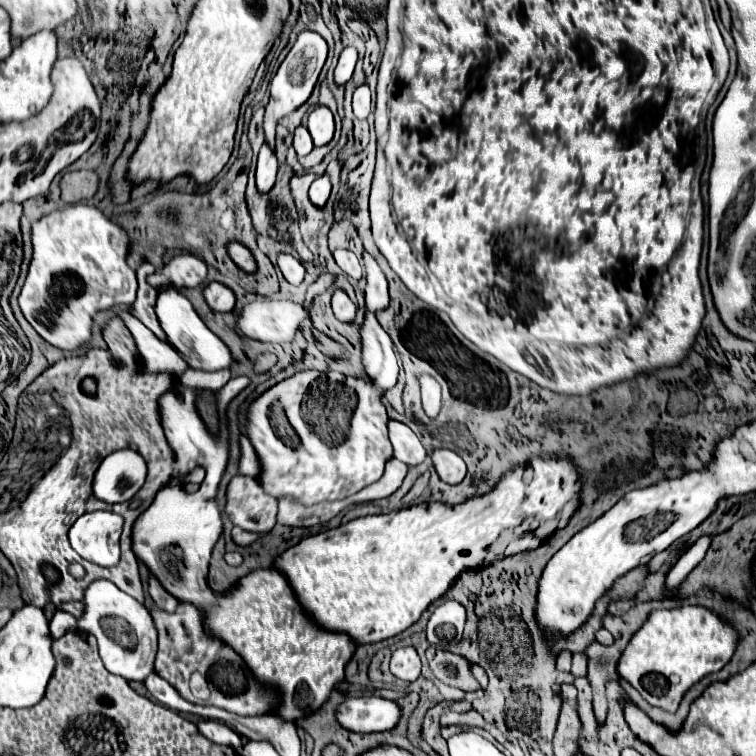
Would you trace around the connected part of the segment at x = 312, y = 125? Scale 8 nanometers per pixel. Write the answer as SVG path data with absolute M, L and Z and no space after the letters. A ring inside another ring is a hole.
M318 104L308 116L308 130L312 134L314 146L324 146L332 140L334 136L334 116L330 108Z

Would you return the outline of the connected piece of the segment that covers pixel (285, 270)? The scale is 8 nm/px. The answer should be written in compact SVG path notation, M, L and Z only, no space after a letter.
M280 254L278 256L278 266L280 266L284 278L290 284L294 284L294 286L302 284L302 280L304 280L304 266L302 266L302 262L298 258L294 258L290 254Z

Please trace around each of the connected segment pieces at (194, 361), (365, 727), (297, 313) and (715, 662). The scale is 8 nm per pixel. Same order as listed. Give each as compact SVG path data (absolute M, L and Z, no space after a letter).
M176 288L160 290L158 300L156 300L156 316L158 316L160 328L166 334L168 344L186 360L190 368L214 372L214 370L222 370L230 366L232 358L230 358L230 350L226 348L226 344L206 328L206 324L202 322L202 318L196 314L194 306L190 304L190 300L184 294L180 294Z
M368 696L348 698L338 706L338 722L352 732L382 732L394 728L402 718L396 702Z
M254 300L242 308L232 328L242 338L270 342L270 344L284 344L294 340L298 324L306 318L310 318L310 310L302 304L290 302L290 300Z
M702 606L654 610L622 652L622 658L618 660L618 674L626 678L648 704L676 712L684 692L730 662L736 644L736 630Z

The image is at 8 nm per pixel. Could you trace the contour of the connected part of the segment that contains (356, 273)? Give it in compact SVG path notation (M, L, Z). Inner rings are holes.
M336 250L334 252L334 260L338 262L338 266L352 278L356 280L362 280L364 278L364 266L362 266L362 260L350 252L350 250Z

